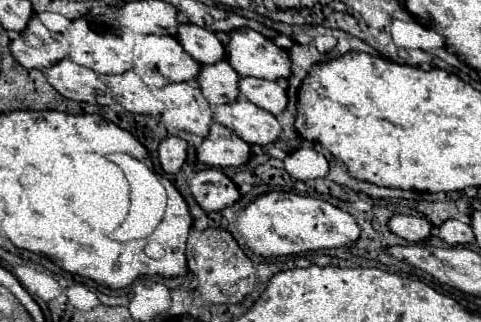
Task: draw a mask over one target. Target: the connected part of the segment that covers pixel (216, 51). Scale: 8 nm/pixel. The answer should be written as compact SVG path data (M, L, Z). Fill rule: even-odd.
M180 24L178 40L186 48L186 52L202 64L216 64L226 58L226 48L216 38L216 34L196 24Z

